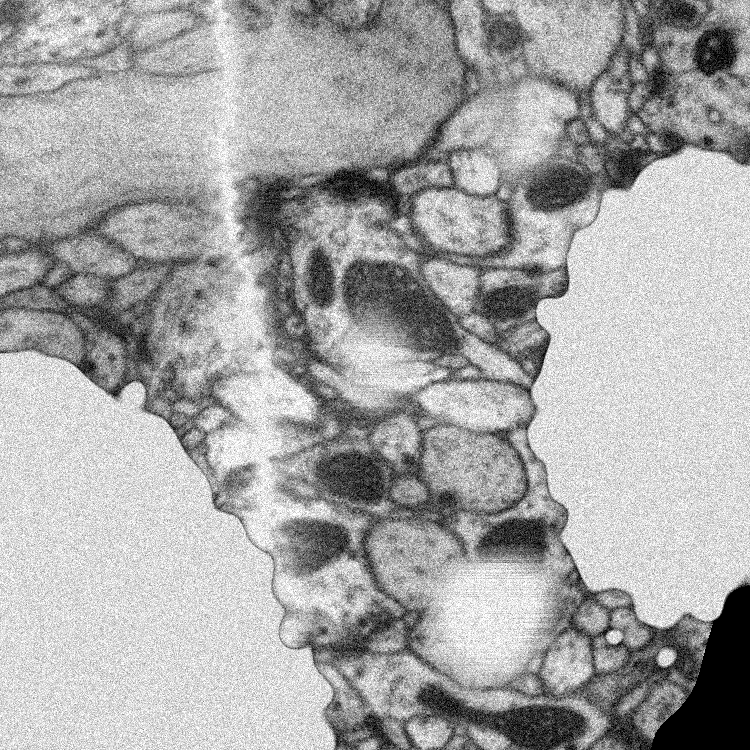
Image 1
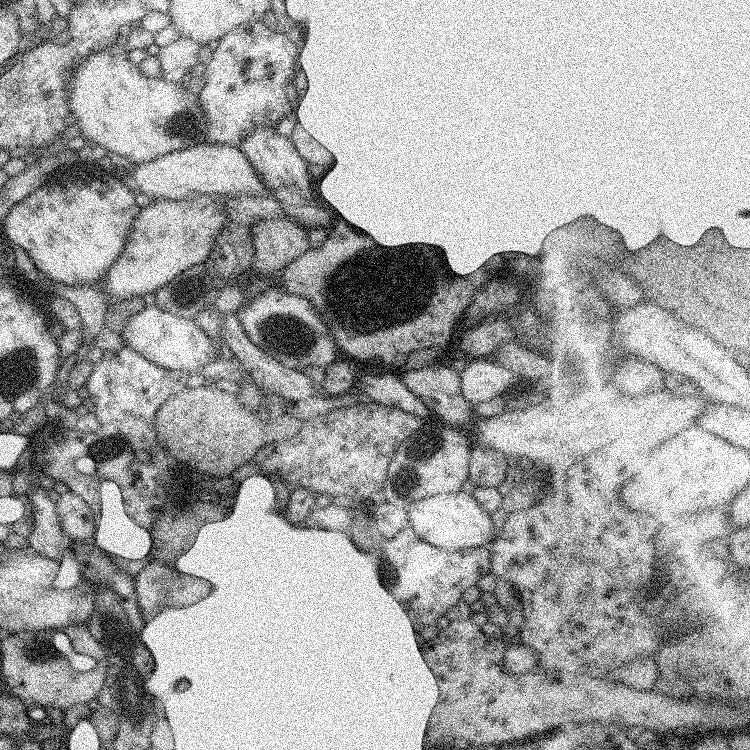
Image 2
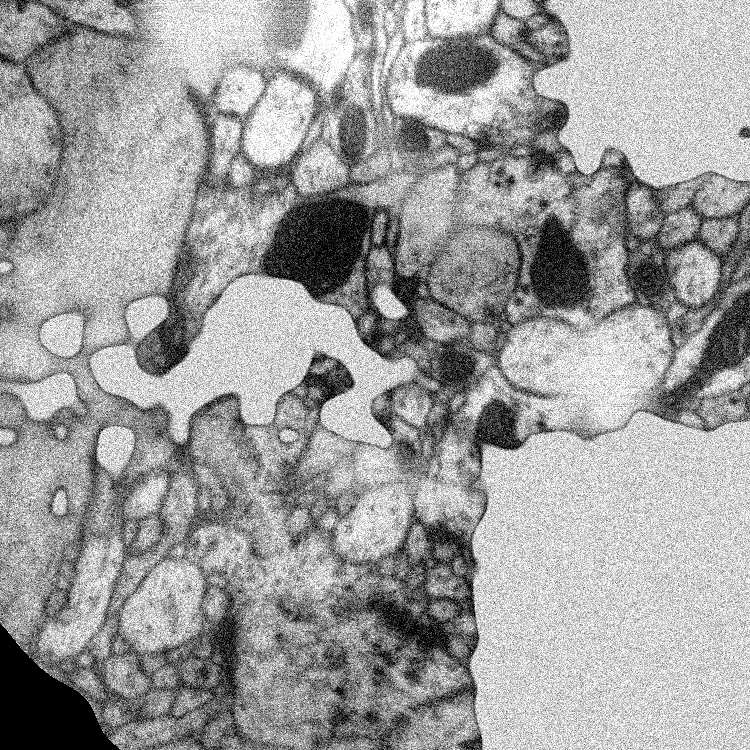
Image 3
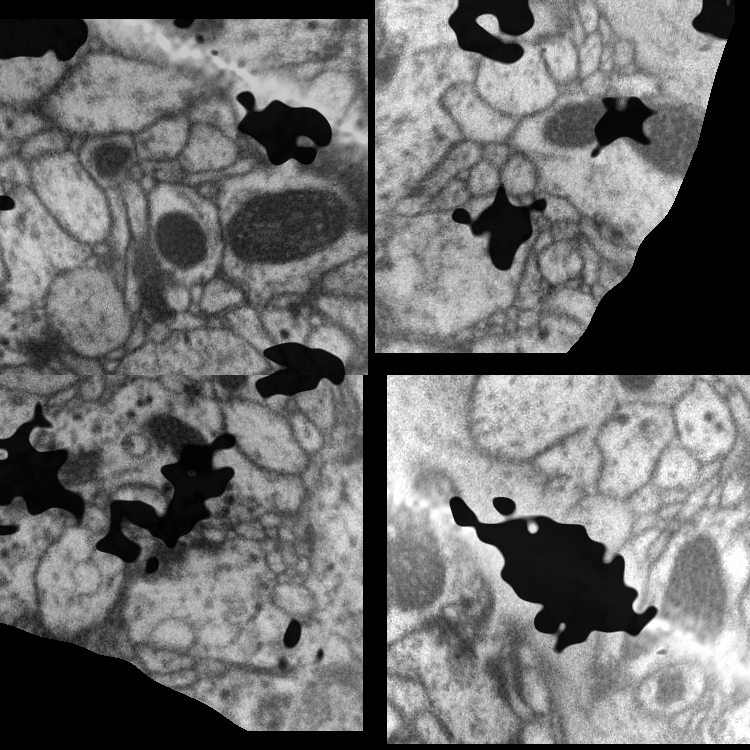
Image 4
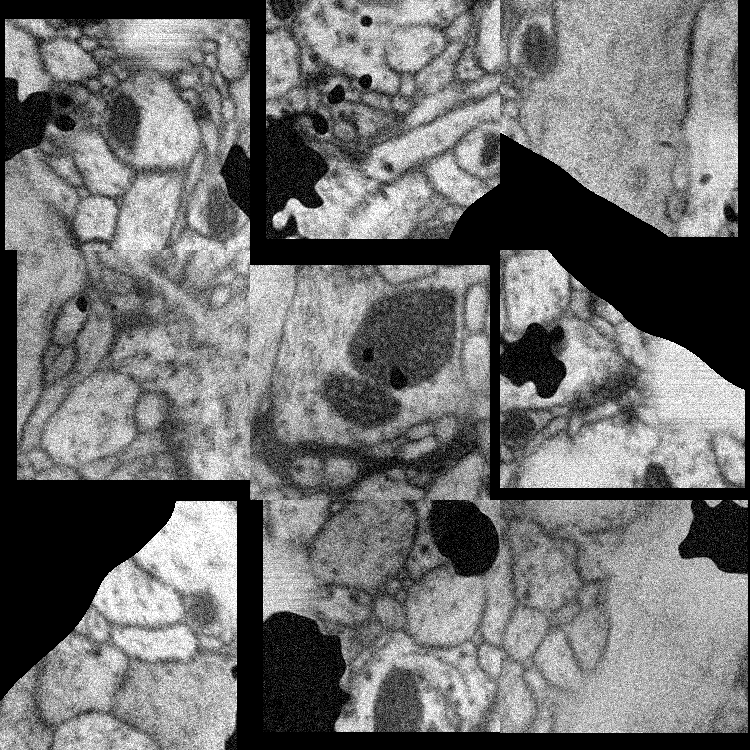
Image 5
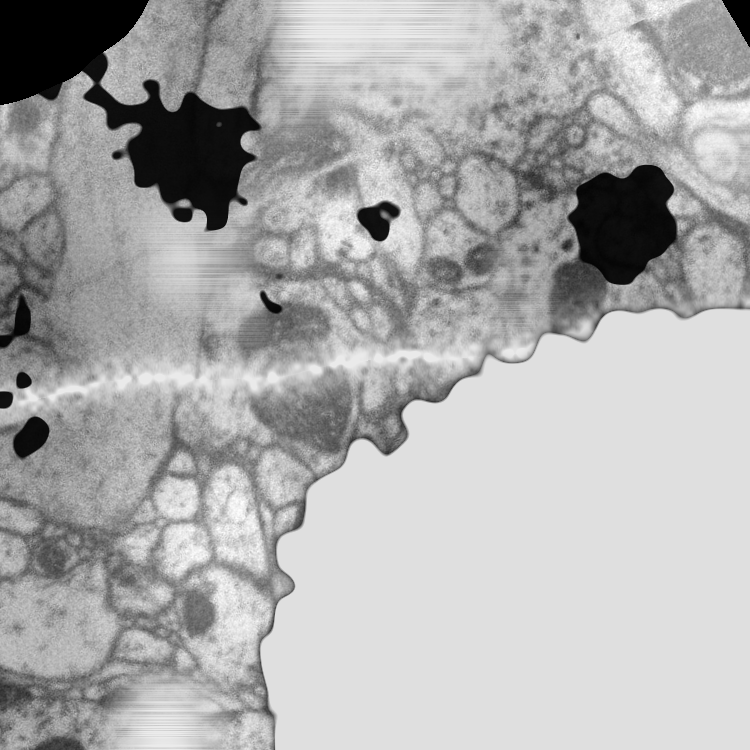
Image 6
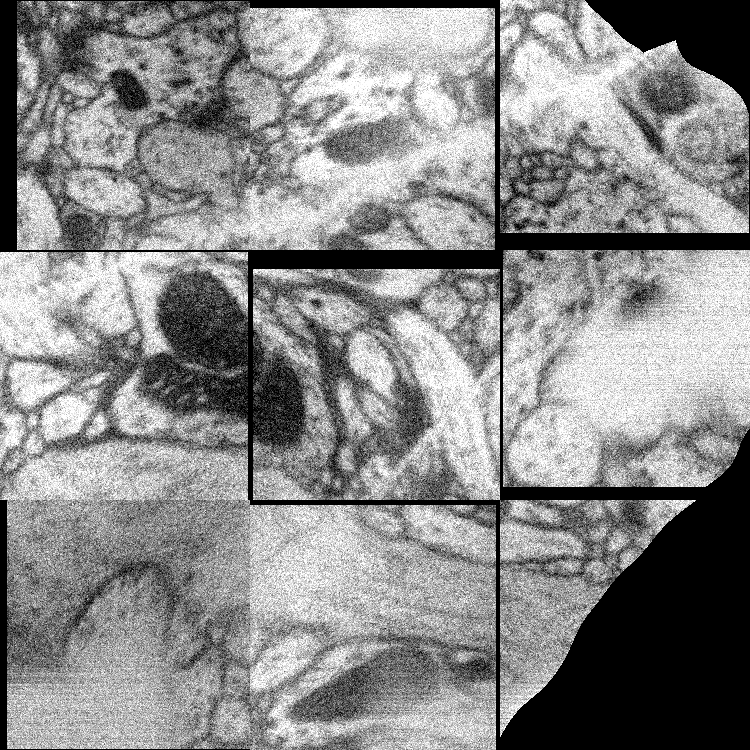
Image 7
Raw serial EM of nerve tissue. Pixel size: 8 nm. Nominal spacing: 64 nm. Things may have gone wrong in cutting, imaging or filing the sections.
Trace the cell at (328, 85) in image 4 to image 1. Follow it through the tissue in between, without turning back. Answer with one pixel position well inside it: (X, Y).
(477, 172)

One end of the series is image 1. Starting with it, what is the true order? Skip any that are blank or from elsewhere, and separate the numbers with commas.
1, 3, 5, 6, 7, 2, 4

